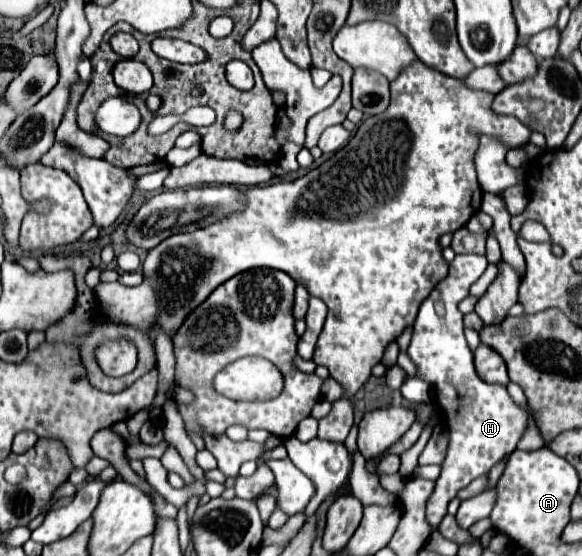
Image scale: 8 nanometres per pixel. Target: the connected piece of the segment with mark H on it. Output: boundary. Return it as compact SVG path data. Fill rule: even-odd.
M479 254L455 256L449 266L447 278L443 278L429 298L421 304L419 316L413 326L413 336L409 344L409 358L419 366L417 376L435 386L437 402L443 408L445 422L451 432L447 458L441 466L441 474L435 482L435 490L426 504L426 516L433 528L439 526L441 518L447 514L447 504L457 496L461 488L471 484L475 478L487 474L505 454L513 452L527 428L527 412L519 408L503 386L491 386L483 382L473 368L473 352L467 346L463 334L463 314L459 312L459 302L469 296L473 282L485 272L487 258ZM435 300L443 300L443 314L435 312Z

